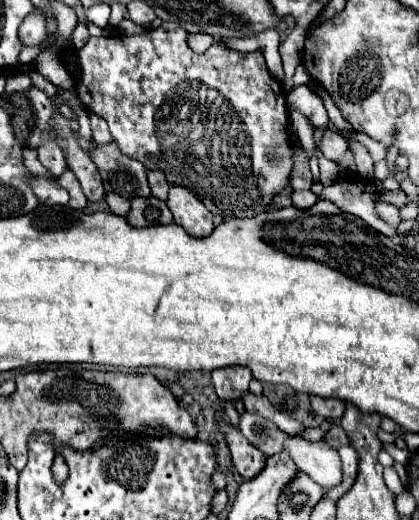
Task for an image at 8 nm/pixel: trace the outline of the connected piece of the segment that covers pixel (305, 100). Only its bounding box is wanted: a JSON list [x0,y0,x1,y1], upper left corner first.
[287,85,329,129]

